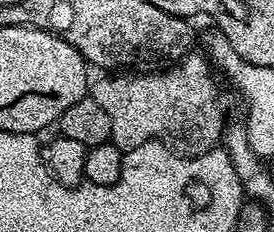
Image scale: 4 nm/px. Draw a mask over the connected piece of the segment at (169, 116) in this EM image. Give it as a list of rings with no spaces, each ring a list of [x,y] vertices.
[[[187,54],[177,62],[171,63],[163,72],[142,72],[139,76],[114,76],[118,74],[110,74],[107,80],[93,81],[92,84],[92,99],[96,102],[96,106],[101,106],[104,109],[104,114],[108,114],[108,122],[110,123],[110,140],[123,150],[129,150],[140,146],[149,140],[160,140],[167,148],[185,156],[199,156],[205,152],[210,152],[212,149],[219,147],[220,141],[224,136],[224,127],[222,128],[222,108],[218,105],[218,88],[214,85],[215,73],[212,71],[212,65],[205,55],[194,56],[195,54]]]

